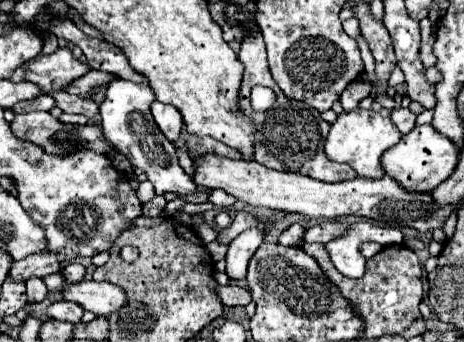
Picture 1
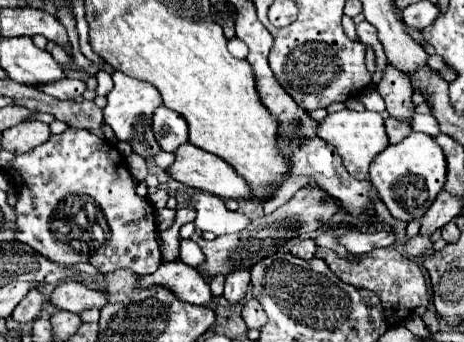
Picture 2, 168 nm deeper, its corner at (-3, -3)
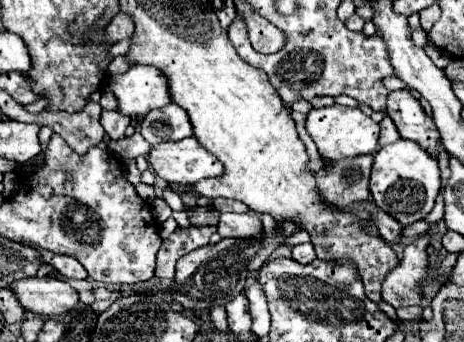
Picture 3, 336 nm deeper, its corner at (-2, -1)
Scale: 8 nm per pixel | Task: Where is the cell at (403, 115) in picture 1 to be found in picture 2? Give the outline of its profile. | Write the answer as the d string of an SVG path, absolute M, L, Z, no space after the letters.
M393 117L385 119L385 129L387 129L387 137L389 137L391 145L403 141L411 133L411 125L409 123L401 123L399 119L393 119Z

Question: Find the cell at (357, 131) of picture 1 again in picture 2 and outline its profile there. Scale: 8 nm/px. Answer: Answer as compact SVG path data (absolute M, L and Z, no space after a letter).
M343 109L339 113L331 113L327 115L323 121L319 121L317 127L317 135L321 139L325 139L329 145L333 145L335 149L339 149L339 155L343 159L345 169L357 177L357 179L367 179L369 175L369 165L373 161L373 157L377 153L381 153L387 145L389 139L385 135L385 125L383 125L383 117L379 113L373 111L351 111L351 109Z

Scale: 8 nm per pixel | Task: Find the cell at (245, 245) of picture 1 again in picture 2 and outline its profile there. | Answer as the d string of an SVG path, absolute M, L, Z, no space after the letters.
M235 271L225 279L225 293L223 297L227 299L229 305L237 305L239 301L245 299L249 287L249 271Z

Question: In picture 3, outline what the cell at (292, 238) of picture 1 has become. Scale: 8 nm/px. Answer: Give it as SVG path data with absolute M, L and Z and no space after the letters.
M302 243L302 245L292 247L292 259L296 259L298 263L310 263L310 261L314 261L316 259L314 247L310 243Z

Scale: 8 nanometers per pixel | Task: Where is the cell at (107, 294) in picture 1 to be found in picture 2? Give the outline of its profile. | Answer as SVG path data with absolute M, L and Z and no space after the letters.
M65 281L55 287L51 293L51 305L63 311L71 313L81 313L85 309L99 309L107 303L107 295L93 291L77 281Z

